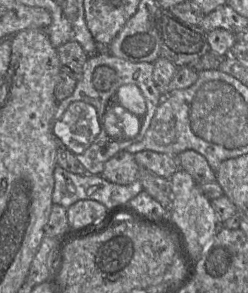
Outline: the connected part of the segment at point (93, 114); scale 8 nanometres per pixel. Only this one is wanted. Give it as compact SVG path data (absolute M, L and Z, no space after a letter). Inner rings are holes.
M98 51L88 57L73 93L58 102L52 133L58 147L71 152L87 174L101 175L108 159L145 136L164 98L153 81L153 69L153 63L130 62L108 51ZM125 84L136 85L145 99L146 112L142 119L113 101L117 89Z

